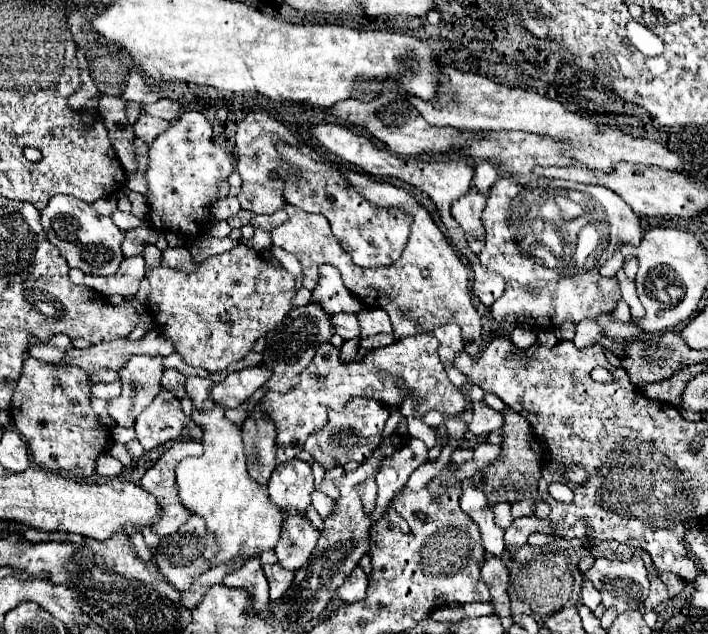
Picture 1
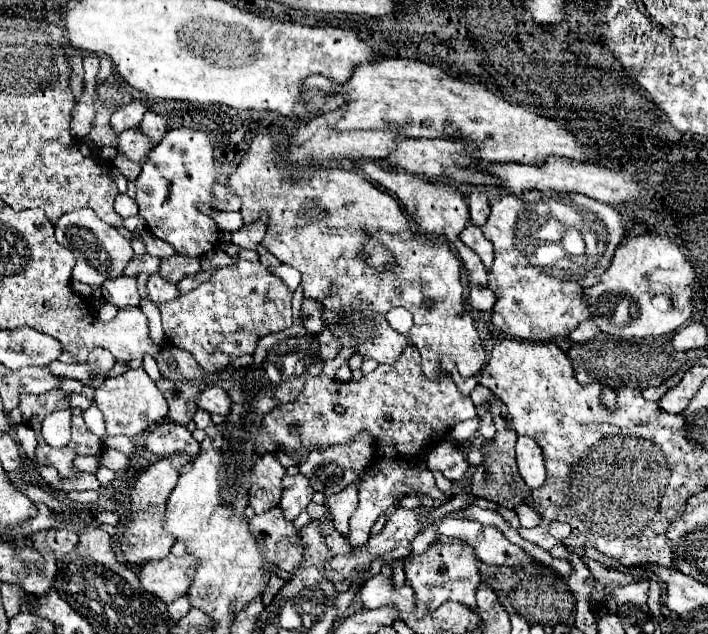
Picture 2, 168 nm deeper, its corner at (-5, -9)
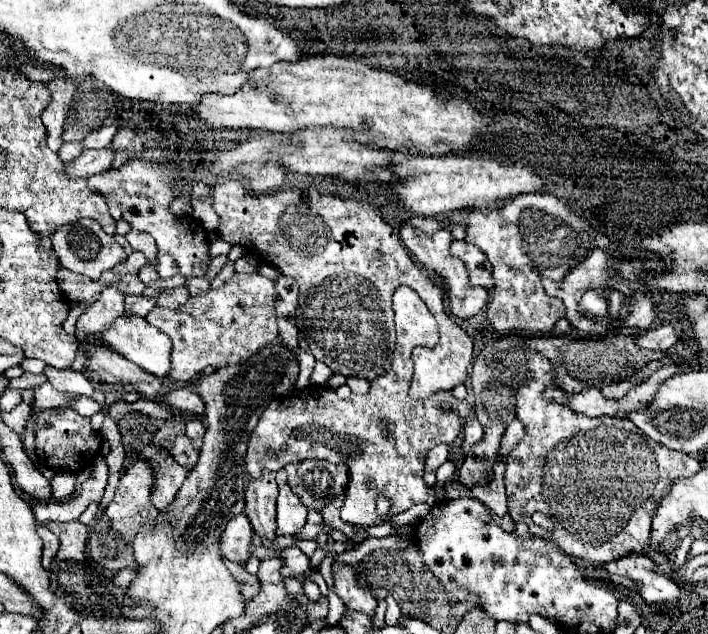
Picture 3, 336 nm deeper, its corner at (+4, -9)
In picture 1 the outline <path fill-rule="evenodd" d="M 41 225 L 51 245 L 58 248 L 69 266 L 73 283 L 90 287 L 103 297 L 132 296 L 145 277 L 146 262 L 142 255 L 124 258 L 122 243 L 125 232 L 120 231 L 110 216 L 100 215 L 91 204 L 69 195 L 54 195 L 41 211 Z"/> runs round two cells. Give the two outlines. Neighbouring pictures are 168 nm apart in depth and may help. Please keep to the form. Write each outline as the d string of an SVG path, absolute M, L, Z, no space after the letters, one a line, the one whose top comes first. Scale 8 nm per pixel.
M54 195L41 211L41 225L51 245L58 248L70 269L99 276L115 275L124 258L122 243L125 232L120 231L110 216L100 215L91 204L69 195Z
M132 255L123 259L115 275L99 276L82 273L79 269L70 269L69 276L73 283L90 287L103 297L111 295L132 296L137 293L140 282L145 277L146 262L142 255Z

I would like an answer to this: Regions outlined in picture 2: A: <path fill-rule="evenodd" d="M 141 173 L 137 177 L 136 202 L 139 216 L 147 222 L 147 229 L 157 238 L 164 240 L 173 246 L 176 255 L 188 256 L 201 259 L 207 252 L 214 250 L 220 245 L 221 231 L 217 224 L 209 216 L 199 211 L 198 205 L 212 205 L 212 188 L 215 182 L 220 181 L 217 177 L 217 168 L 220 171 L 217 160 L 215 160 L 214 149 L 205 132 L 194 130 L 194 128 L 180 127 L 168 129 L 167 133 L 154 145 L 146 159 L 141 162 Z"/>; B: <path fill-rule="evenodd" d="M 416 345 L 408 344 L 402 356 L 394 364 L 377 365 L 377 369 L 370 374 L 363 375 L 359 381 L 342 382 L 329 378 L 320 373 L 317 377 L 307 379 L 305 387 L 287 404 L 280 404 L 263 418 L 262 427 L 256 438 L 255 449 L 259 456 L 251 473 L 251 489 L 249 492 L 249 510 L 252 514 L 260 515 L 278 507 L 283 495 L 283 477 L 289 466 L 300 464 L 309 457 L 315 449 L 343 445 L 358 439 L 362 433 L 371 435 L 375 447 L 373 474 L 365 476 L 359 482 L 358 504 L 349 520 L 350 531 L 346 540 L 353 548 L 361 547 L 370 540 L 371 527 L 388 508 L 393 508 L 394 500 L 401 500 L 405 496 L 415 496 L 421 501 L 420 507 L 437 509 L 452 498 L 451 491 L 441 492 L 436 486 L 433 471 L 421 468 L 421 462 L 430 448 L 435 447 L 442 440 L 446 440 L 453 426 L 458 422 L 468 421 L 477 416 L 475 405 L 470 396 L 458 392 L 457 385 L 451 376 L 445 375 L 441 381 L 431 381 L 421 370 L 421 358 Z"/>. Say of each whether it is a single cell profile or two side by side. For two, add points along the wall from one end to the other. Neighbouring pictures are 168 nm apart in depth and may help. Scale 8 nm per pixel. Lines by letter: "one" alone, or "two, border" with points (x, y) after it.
A: one
B: two, border (259, 456), (262, 453), (268, 452), (286, 468)

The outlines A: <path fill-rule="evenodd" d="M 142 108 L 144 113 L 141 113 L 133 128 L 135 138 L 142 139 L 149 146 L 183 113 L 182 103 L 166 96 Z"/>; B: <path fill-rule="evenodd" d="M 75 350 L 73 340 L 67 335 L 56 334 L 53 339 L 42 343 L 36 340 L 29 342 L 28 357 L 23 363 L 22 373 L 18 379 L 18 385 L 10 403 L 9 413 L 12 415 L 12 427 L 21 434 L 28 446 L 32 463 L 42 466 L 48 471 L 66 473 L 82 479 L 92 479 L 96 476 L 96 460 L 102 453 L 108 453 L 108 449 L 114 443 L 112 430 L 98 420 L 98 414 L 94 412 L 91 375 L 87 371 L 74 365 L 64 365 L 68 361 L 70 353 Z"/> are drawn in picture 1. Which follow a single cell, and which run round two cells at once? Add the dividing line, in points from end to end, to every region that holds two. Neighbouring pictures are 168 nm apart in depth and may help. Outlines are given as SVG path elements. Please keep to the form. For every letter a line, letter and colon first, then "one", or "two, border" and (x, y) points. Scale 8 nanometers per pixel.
A: two, border (144, 112), (158, 117), (172, 122)
B: two, border (29, 356), (46, 362), (62, 364)

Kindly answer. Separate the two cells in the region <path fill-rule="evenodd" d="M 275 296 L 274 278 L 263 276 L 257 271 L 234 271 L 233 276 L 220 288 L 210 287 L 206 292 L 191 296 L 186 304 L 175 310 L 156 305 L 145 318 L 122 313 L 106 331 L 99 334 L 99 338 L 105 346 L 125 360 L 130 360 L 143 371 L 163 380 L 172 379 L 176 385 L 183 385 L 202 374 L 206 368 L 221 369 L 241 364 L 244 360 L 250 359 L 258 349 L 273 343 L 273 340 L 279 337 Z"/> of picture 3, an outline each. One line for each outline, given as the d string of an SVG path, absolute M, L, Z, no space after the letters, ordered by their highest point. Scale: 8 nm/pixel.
M235 272L220 288L200 292L175 310L156 305L148 312L146 321L164 332L172 343L171 367L168 379L174 384L185 382L202 374L206 368L221 369L241 364L258 349L273 343L279 337L275 312L274 278L259 272Z
M122 313L122 316L118 316L106 331L99 334L99 338L105 346L117 352L125 360L130 360L143 371L150 372L163 380L168 379L171 367L171 340L164 332L148 324L145 318Z

